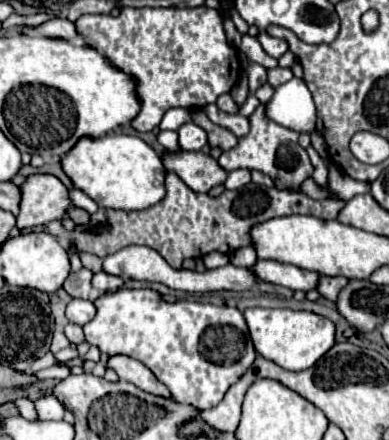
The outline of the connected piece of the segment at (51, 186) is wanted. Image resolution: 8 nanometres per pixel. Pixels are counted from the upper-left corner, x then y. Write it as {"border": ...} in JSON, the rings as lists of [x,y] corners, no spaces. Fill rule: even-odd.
{"border":[[[28,175],[20,189],[22,201],[16,223],[20,230],[36,225],[48,225],[50,221],[62,221],[68,217],[68,209],[72,209],[68,189],[54,175]]]}

